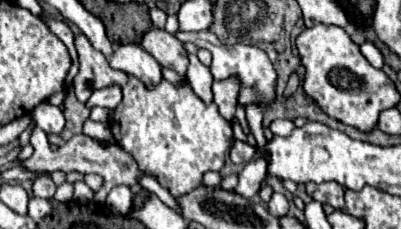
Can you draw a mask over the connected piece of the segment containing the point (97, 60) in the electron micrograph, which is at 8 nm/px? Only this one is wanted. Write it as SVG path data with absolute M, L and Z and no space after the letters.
M84 34L76 36L76 50L80 58L80 70L74 78L74 90L80 102L86 102L92 96L94 88L98 90L108 86L120 86L120 88L126 86L128 74L110 68L106 56L94 50Z

